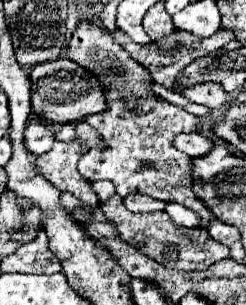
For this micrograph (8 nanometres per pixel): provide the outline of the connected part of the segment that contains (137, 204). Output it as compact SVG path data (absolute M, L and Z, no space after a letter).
M128 195L124 199L124 205L132 213L150 213L150 211L162 211L166 207L164 201L152 199L148 195Z

